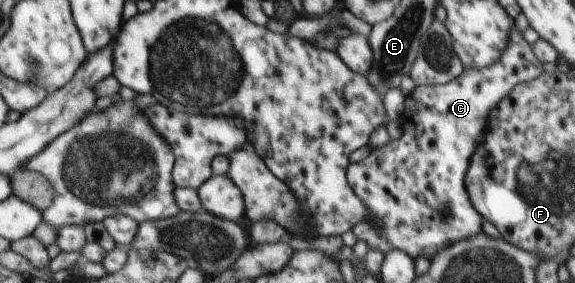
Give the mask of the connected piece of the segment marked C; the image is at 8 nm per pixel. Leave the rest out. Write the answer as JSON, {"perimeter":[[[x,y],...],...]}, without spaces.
{"perimeter":[[[514,22],[514,28],[511,30],[508,45],[506,45],[505,50],[502,51],[501,57],[494,62],[493,65],[484,69],[465,67],[462,74],[458,75],[458,78],[451,80],[445,85],[415,85],[413,93],[404,100],[402,122],[400,122],[403,125],[402,136],[400,136],[397,141],[390,140],[381,148],[373,149],[364,161],[350,163],[347,168],[347,181],[354,189],[354,194],[357,194],[367,204],[367,213],[369,214],[366,223],[358,223],[353,228],[353,233],[357,240],[364,241],[370,249],[379,250],[383,255],[385,255],[388,250],[398,249],[409,254],[410,258],[414,260],[418,257],[426,257],[428,260],[432,260],[432,258],[435,257],[434,254],[447,249],[452,243],[466,238],[469,239],[470,237],[473,238],[473,236],[482,233],[482,224],[484,224],[485,218],[474,210],[474,206],[472,206],[472,202],[470,202],[470,198],[468,198],[466,186],[464,186],[464,178],[466,178],[466,172],[468,172],[468,166],[470,166],[470,158],[472,158],[474,150],[478,148],[478,142],[484,138],[486,122],[488,122],[488,110],[490,110],[492,106],[497,106],[506,95],[509,95],[513,91],[516,85],[520,83],[530,83],[540,77],[543,73],[542,65],[543,64],[536,58],[531,44],[524,39],[523,32],[518,30]]]}

